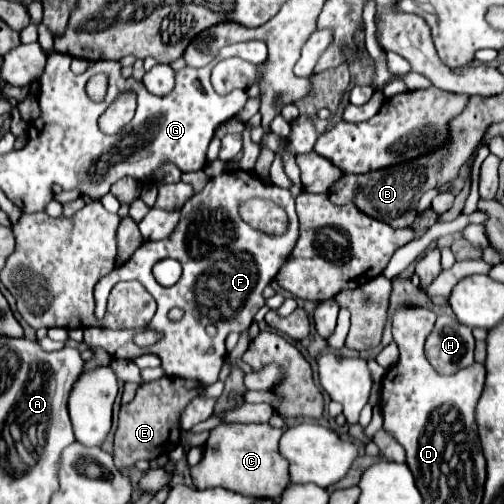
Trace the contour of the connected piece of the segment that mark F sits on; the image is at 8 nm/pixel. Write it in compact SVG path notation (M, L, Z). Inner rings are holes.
M233 169L215 179L209 179L203 191L193 195L181 207L181 219L173 233L161 241L145 241L129 261L125 261L119 269L113 269L107 277L103 277L95 285L95 317L105 317L105 301L115 283L125 279L137 279L141 285L153 293L157 301L157 313L147 325L147 329L163 331L165 337L153 347L137 347L131 337L137 329L107 329L107 327L87 327L85 345L89 349L101 347L115 359L137 359L145 353L159 355L163 361L163 369L169 377L183 379L199 379L207 385L215 383L221 371L221 365L227 357L225 337L231 331L245 331L255 313L265 305L263 289L273 281L281 265L287 261L295 241L299 237L299 223L295 215L295 201L287 189L277 185L263 185L255 175ZM249 197L269 197L277 205L281 205L289 217L289 227L281 237L263 235L261 231L253 231L239 215L239 205ZM165 257L177 259L183 265L183 275L179 283L173 287L161 287L153 277L153 265ZM171 307L183 309L181 321L169 321L167 311ZM207 325L217 327L217 335L207 335Z

